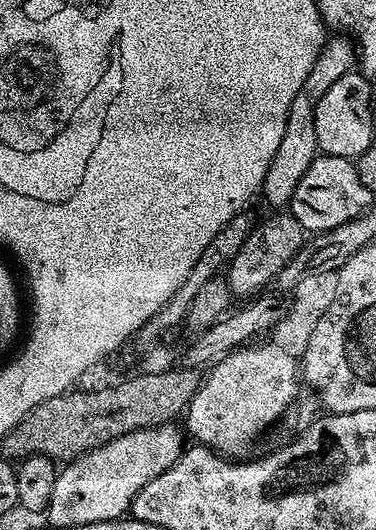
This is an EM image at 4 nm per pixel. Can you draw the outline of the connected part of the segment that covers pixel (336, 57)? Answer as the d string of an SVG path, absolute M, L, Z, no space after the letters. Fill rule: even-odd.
M330 35L319 58L315 58L315 66L311 66L311 74L307 74L307 82L299 86L299 94L295 94L295 102L291 102L291 110L287 114L287 126L283 126L283 139L279 141L275 158L271 158L271 166L267 166L267 174L261 183L260 199L265 199L273 210L281 210L288 205L291 194L295 194L295 186L299 186L299 178L303 178L307 166L311 166L319 154L315 138L315 106L319 106L319 98L323 98L323 94L327 94L328 88L339 82L343 74L354 71L358 60L358 49L348 35Z

